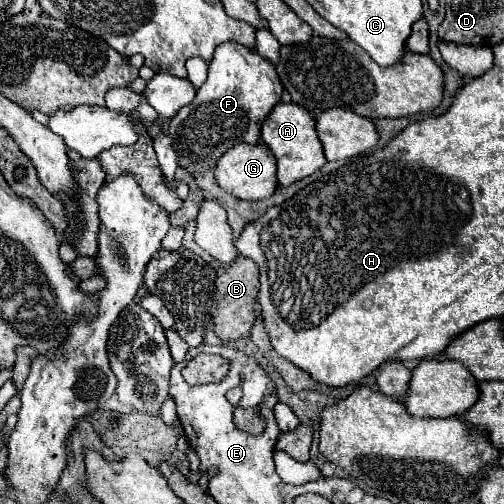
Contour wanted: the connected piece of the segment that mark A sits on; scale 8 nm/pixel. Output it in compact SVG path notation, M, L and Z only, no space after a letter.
M276 104L268 118L262 124L260 142L270 148L270 152L276 158L276 178L280 186L290 186L316 170L320 170L326 164L326 158L322 154L322 144L314 130L314 116L306 108L300 108L298 104Z

